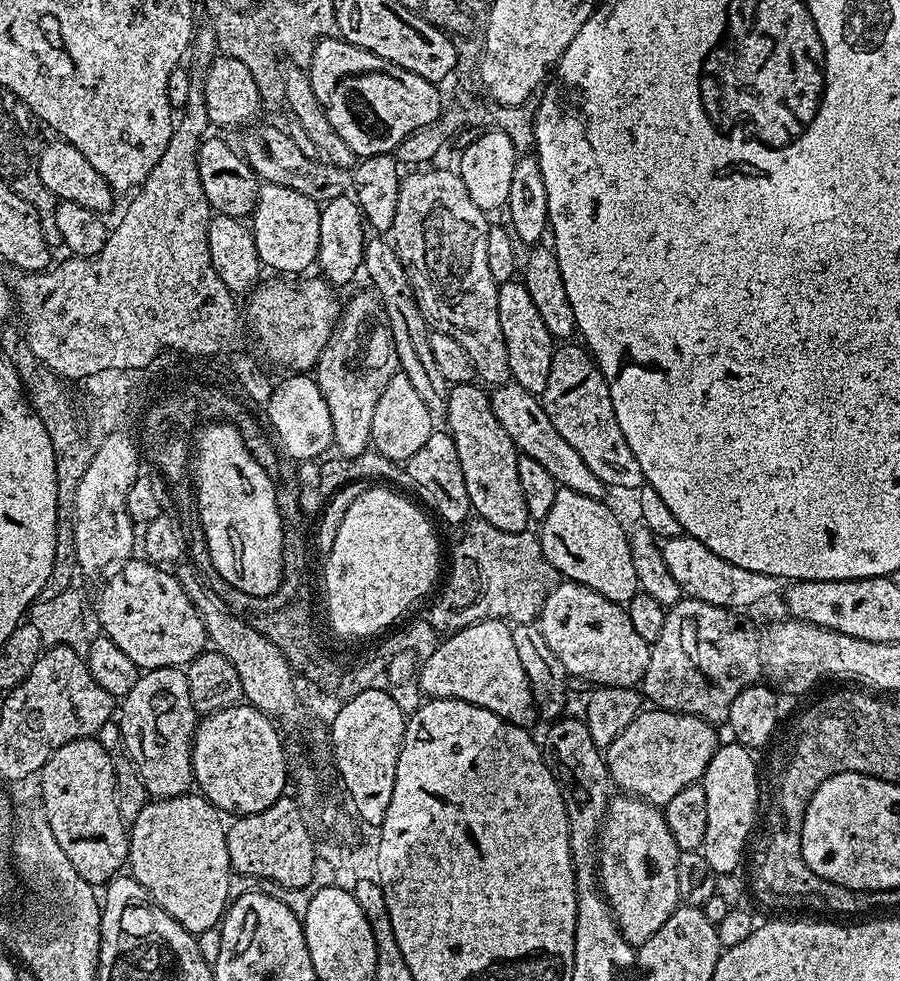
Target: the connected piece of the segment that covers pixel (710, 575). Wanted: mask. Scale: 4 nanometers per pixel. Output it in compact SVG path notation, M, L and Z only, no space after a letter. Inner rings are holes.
M681 534L661 543L663 558L670 574L678 583L681 593L718 606L727 610L734 608L748 608L762 600L781 595L789 585L789 581L781 576L759 574L757 571L745 570L742 566L735 566L724 558L719 558L704 543L698 542L693 536Z

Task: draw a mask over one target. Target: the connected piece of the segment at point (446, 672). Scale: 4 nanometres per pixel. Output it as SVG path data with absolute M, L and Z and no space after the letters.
M480 620L441 639L434 654L420 665L418 688L419 684L425 697L470 702L519 728L528 728L531 720L537 719L530 682L518 659L512 629L502 620Z

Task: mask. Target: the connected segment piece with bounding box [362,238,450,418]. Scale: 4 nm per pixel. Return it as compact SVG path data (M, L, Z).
M365 239L363 275L372 279L371 287L380 298L380 305L386 310L386 318L390 322L390 334L394 334L394 350L398 350L399 371L410 378L416 393L426 402L426 410L434 418L444 418L448 415L449 383L438 371L434 362L434 354L430 351L428 337L430 325L416 301L414 290L410 286L410 278L400 261L400 255L387 239Z

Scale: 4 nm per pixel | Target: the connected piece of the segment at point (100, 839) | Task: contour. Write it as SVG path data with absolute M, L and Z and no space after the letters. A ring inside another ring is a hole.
M95 738L75 740L74 742L66 742L66 746L58 746L58 750L54 750L54 754L50 754L50 758L45 762L43 768L41 768L38 773L38 781L40 780L40 792L44 795L44 816L48 819L45 820L46 826L54 834L54 838L58 842L58 846L62 846L62 850L66 854L66 858L70 858L70 862L74 862L74 870L78 870L78 874L82 874L82 878L86 878L86 882L90 882L93 886L107 885L108 881L125 867L128 858L129 829L126 827L125 820L120 816L118 802L114 802L115 773L116 765L114 763L113 753L107 752Z

